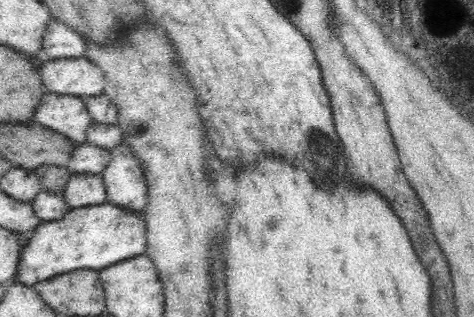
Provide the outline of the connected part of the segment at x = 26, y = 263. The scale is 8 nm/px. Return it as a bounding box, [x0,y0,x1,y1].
[17,202,147,286]

